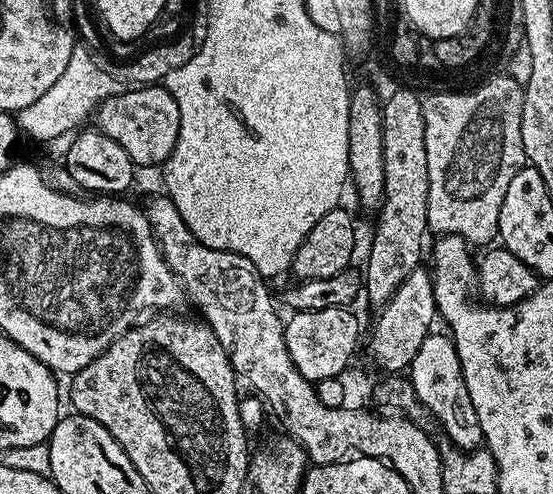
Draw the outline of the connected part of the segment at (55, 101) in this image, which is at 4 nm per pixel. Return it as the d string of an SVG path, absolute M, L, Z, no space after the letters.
M76 43L61 79L57 79L57 83L53 83L53 87L49 87L49 91L45 91L41 99L19 110L17 125L26 136L28 133L35 141L55 141L63 136L66 138L72 131L78 130L84 124L82 121L86 117L88 120L105 99L124 92L125 86L113 79L113 75L100 69L95 64L94 57L95 53L87 45Z

